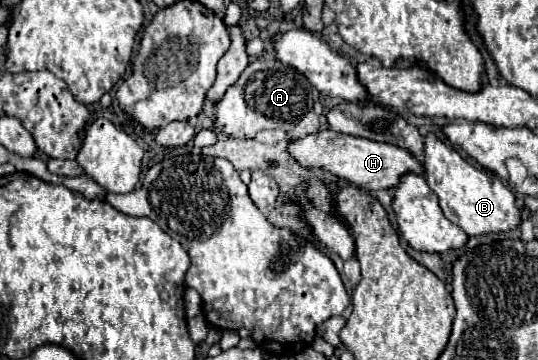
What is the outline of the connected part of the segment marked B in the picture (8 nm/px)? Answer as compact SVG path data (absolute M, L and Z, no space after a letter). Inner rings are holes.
M427 133L423 141L425 179L427 185L439 195L441 209L449 221L459 225L471 237L485 233L503 233L515 229L521 223L513 191L507 185L503 185L503 181L497 179L495 173L467 163L451 145L441 141L435 133Z

